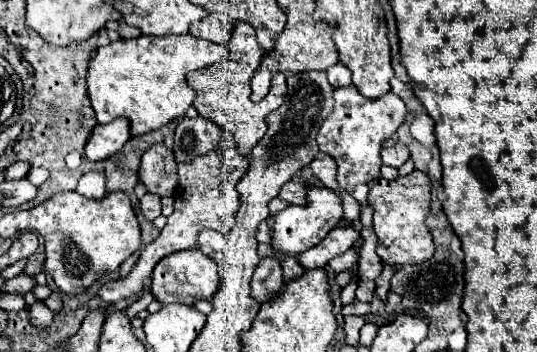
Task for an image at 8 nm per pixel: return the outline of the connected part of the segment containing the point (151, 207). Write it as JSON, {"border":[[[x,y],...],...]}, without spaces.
{"border":[[[145,193],[141,197],[141,211],[145,215],[145,219],[153,221],[161,215],[161,199],[155,193]]]}

